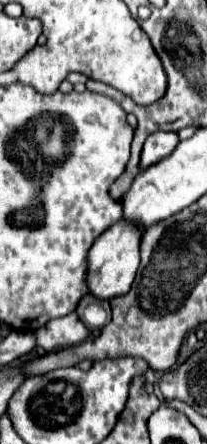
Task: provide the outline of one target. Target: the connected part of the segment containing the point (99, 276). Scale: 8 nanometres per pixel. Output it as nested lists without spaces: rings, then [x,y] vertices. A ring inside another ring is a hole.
[[[119,219],[115,225],[107,227],[105,233],[95,241],[95,245],[89,251],[89,271],[87,271],[91,295],[99,299],[111,299],[127,293],[139,267],[139,241],[143,231],[145,229],[139,229],[139,225],[131,225],[131,221]]]

